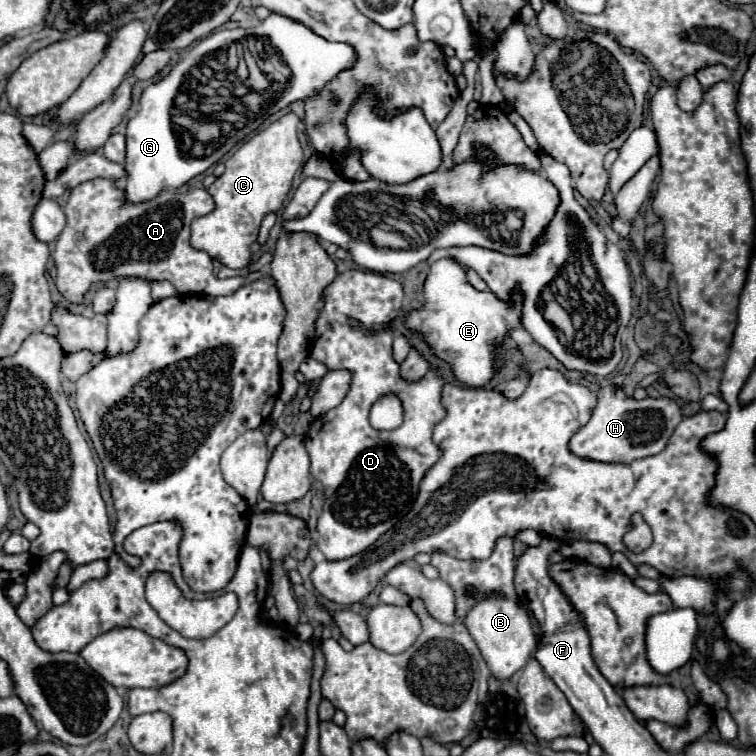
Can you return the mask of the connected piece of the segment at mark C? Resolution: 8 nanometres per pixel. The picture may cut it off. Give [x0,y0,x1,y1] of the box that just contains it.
[191,114,303,268]

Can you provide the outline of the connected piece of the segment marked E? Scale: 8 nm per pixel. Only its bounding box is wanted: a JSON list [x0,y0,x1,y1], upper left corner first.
[403,258,523,388]

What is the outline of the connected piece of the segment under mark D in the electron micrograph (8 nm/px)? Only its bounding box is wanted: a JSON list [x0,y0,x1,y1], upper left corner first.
[305,270,445,562]

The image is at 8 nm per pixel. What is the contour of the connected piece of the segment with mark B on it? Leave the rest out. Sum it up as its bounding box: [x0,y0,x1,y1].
[465,594,537,680]

